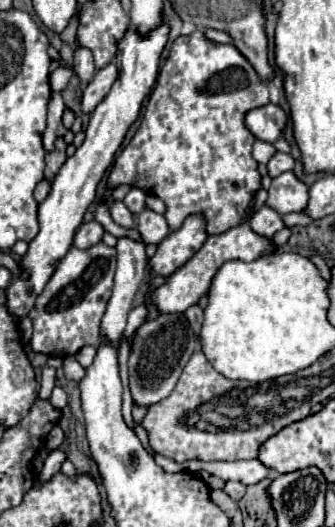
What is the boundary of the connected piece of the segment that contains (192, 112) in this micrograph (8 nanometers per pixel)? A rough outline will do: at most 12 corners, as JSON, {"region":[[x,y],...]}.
{"region":[[178,37],[108,189],[172,231],[240,225],[262,187],[244,119],[268,87],[234,45]]}

